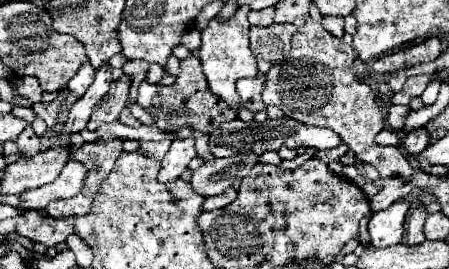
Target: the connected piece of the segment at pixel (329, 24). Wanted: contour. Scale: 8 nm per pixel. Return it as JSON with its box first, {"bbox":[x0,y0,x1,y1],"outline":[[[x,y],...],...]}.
{"bbox":[322,17,344,37],"outline":[[[324,17],[322,25],[326,27],[326,31],[330,31],[336,37],[344,35],[344,19],[342,17]]]}

